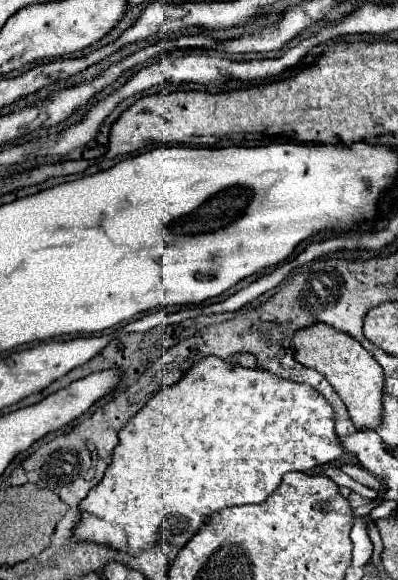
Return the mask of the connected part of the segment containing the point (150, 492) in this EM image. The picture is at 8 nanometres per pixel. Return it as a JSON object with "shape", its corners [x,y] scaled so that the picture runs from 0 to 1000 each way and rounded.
{"shape":[[[518,616],[518,619],[497,622],[497,629],[482,629],[457,657],[392,678],[322,726],[322,733],[302,740],[302,764],[281,781],[281,795],[276,795],[256,829],[201,867],[201,898],[186,909],[186,926],[201,936],[246,936],[246,940],[266,940],[266,943],[281,943],[291,950],[327,953],[327,957],[352,957],[357,950],[382,947],[402,936],[462,943],[503,916],[503,909],[523,902],[523,895],[538,884],[553,884],[558,878],[573,878],[573,874],[603,874],[603,871],[623,871],[623,867],[663,867],[698,843],[714,816],[724,816],[724,812],[769,812],[774,816],[799,802],[814,802],[814,798],[849,791],[864,781],[864,774],[859,774],[859,764],[844,750],[839,733],[844,733],[844,716],[839,716],[834,698],[779,664],[739,660],[739,657],[693,650],[688,643],[673,643],[663,636],[618,636],[618,633],[583,629],[583,626],[548,619],[548,616]]]}

